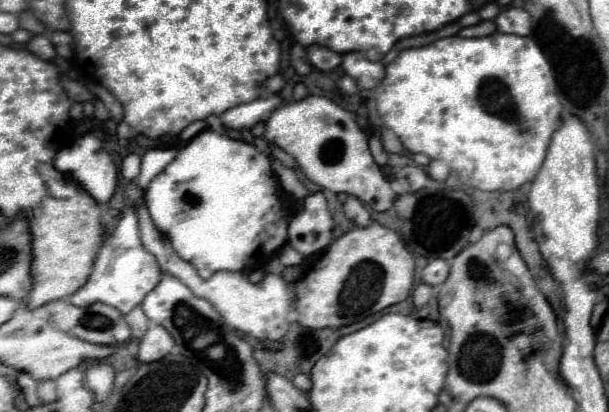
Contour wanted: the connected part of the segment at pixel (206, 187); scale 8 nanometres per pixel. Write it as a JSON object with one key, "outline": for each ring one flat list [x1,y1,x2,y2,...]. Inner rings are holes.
{"outline":[[211,129,193,137,193,141,189,141,165,167,165,171,149,183,145,201,157,229,171,239,179,257,197,267,197,273,203,279,209,279,217,271,245,271,255,263,261,265,287,241,291,211,279,195,269,157,247,143,229,139,227,135,219,135]]}

